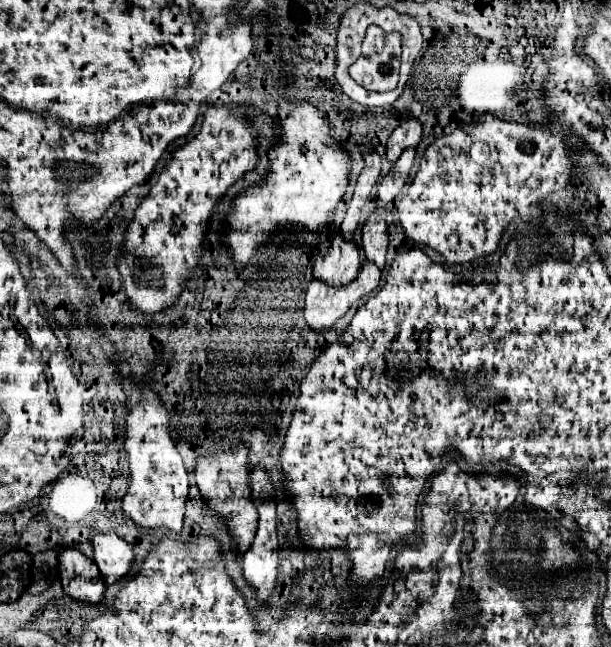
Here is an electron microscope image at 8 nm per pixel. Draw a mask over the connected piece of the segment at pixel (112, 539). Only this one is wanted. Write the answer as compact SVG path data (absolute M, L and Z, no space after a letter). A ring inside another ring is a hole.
M89 531L89 543L93 547L93 561L97 563L103 581L115 583L127 575L131 561L135 559L133 547L119 535Z

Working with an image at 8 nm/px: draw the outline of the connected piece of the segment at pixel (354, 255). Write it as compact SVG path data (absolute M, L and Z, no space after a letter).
M335 229L329 251L317 255L313 263L313 277L323 279L331 285L347 285L355 279L361 267L359 245L353 239L343 239L341 231Z

